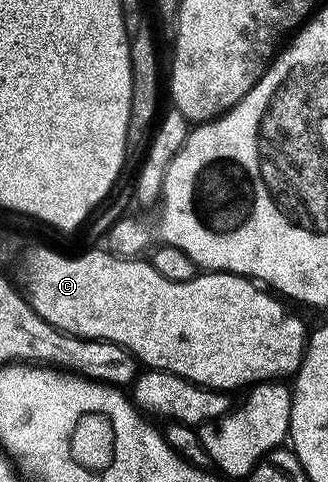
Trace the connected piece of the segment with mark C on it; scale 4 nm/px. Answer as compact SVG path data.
M38 253L31 259L31 289L25 292L25 297L33 308L33 312L37 312L37 316L41 316L41 320L53 324L53 328L66 334L72 334L75 338L88 338L123 346L129 353L134 354L144 367L173 373L187 382L207 390L232 392L231 390L239 390L242 386L251 388L256 384L271 384L276 380L287 380L299 373L307 356L309 329L307 330L306 324L297 315L290 314L282 306L284 303L274 293L260 288L252 279L244 278L242 274L226 272L203 272L200 273L200 278L195 278L192 282L174 282L173 279L166 278L161 271L154 270L149 263L143 261L147 260L132 260L128 257L117 259L114 256L104 257L103 254L92 253L83 254L78 262L66 262L62 258L56 258L54 254Z

